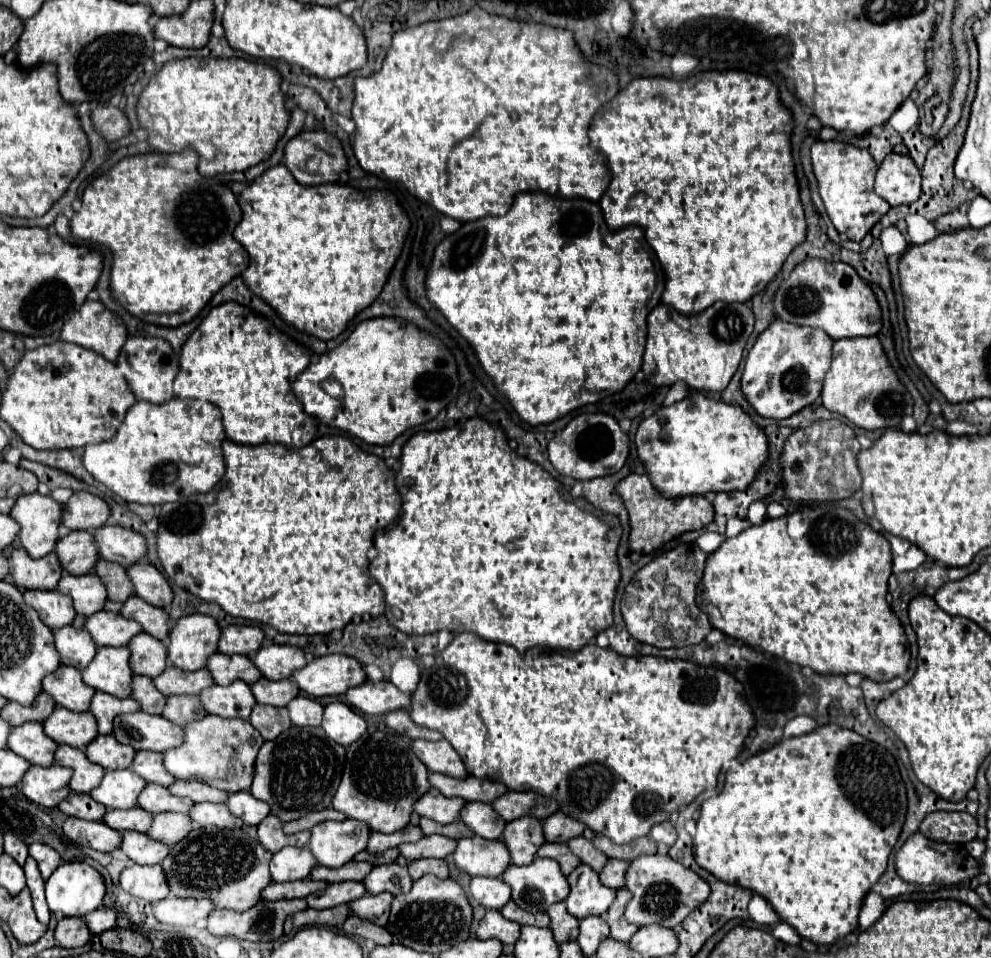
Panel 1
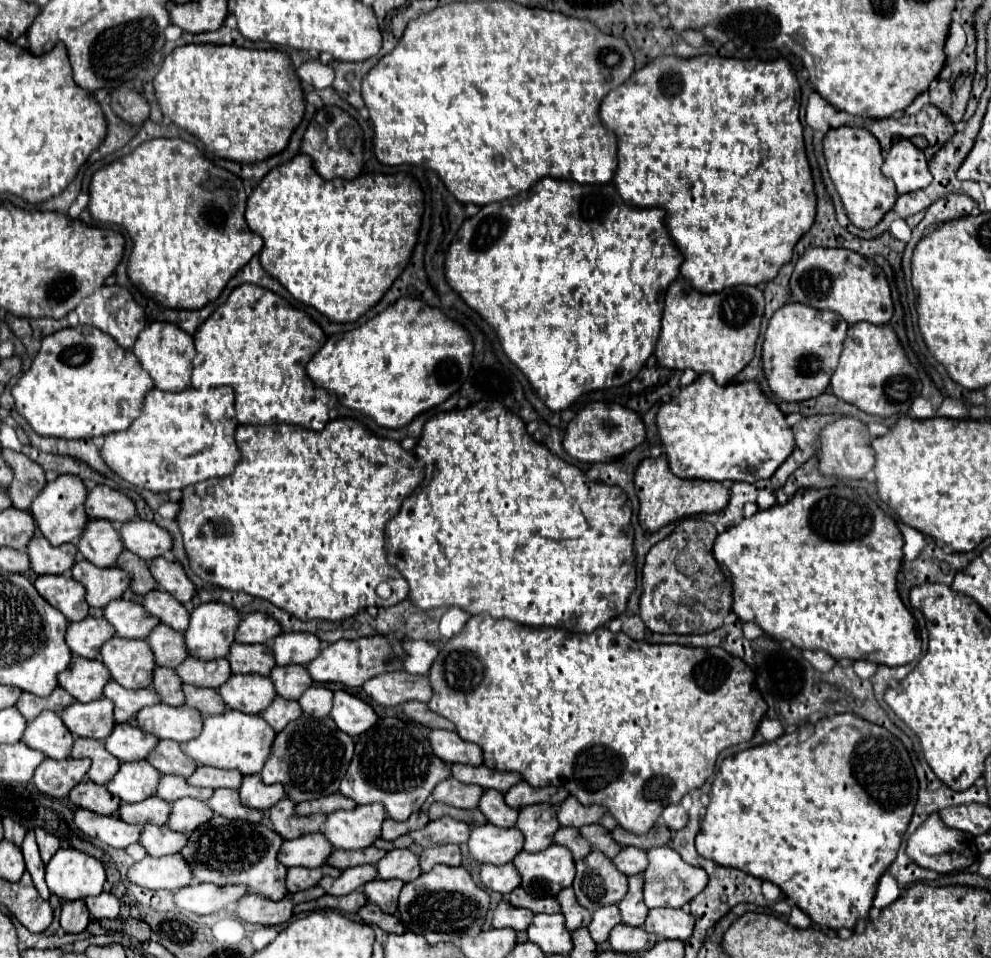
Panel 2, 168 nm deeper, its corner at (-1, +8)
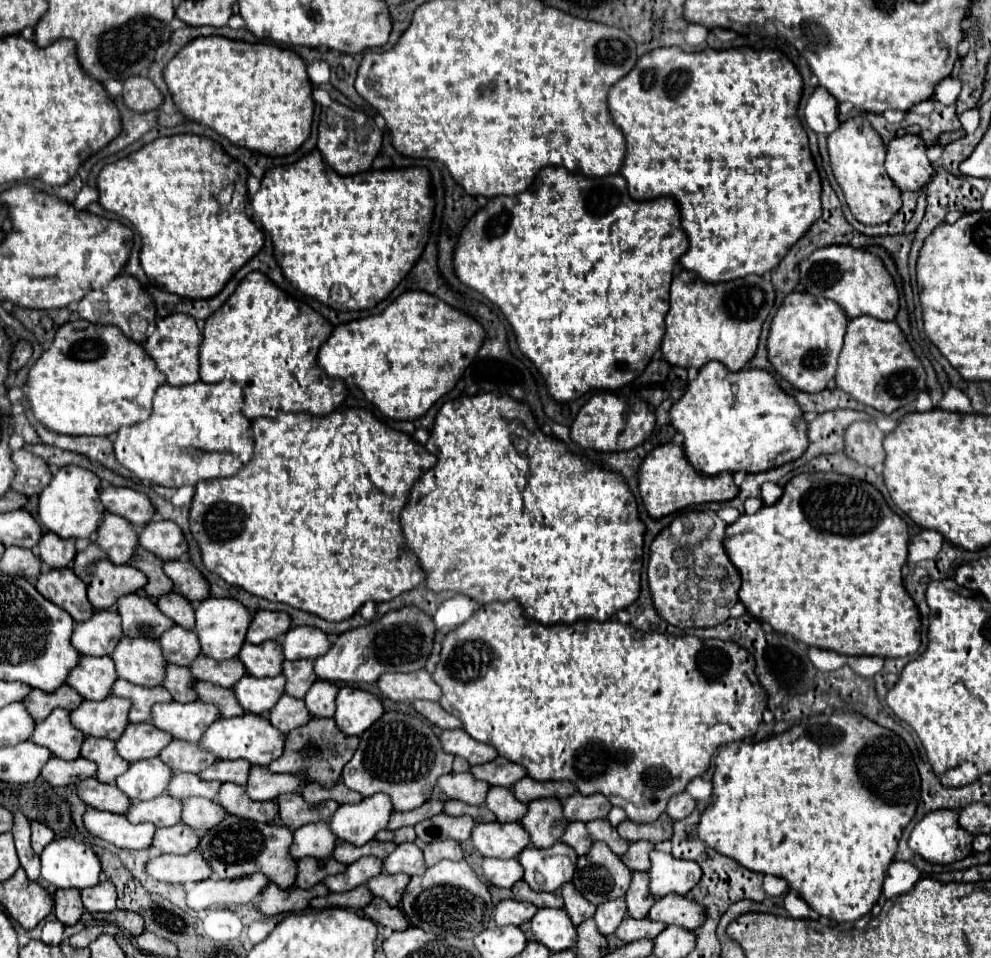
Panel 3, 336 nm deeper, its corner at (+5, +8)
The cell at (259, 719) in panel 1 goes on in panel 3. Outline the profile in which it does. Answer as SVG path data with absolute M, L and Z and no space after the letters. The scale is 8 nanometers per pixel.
M283 695L279 699L279 703L269 713L271 725L277 727L283 733L289 733L295 727L305 725L309 719L311 719L311 713L305 707L305 701L303 699L295 699L291 695Z

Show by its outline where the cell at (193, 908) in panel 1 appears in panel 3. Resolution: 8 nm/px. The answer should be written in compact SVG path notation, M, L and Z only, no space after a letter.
M263 873L241 879L205 879L187 891L187 905L195 911L255 901L269 885Z

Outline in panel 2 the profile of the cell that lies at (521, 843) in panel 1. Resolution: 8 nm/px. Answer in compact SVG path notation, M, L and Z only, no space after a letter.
M527 805L519 809L517 829L523 833L523 851L539 853L553 841L553 833L559 829L555 809L551 805Z

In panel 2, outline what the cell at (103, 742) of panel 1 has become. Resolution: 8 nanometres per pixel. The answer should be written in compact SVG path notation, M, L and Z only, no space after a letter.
M117 723L107 739L103 739L105 749L115 755L119 761L139 761L149 755L157 745L157 737L141 733L131 723Z

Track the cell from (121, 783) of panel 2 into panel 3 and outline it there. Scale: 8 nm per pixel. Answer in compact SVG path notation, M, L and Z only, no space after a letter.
M153 757L147 761L135 761L129 771L117 779L117 787L133 803L139 803L163 795L171 777L171 767L167 767L159 757Z

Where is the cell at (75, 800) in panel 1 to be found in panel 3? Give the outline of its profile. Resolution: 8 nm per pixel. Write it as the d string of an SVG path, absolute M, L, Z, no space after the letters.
M95 777L85 779L77 785L77 795L91 807L111 813L127 813L131 807L131 799L125 797L115 785L107 785L97 781Z

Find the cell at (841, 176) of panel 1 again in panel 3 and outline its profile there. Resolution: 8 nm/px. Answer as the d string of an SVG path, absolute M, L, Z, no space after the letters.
M853 117L853 119L847 119L845 123L841 123L839 129L829 135L827 147L829 147L833 173L845 193L845 201L851 207L851 213L863 225L881 225L899 213L899 209L903 205L901 191L895 189L893 181L889 179L887 171L885 171L885 165L883 165L887 147L867 119Z

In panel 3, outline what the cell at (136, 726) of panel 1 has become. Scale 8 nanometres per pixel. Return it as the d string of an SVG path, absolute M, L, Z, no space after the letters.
M193 701L193 703L159 703L153 707L153 725L171 733L175 739L199 743L205 729L219 719L215 705Z

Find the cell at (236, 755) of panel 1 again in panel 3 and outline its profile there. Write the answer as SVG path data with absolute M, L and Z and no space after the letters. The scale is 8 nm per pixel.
M245 713L243 717L231 717L231 719L219 717L215 723L209 725L209 729L205 731L199 743L203 749L215 753L217 759L247 759L251 761L251 765L267 767L271 761L279 759L279 755L283 753L285 733L275 729L269 723L269 719L265 719L263 715Z

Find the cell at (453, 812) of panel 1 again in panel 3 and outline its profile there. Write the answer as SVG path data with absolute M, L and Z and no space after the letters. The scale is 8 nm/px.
M463 771L463 773L443 775L437 781L437 787L449 799L459 799L459 801L463 801L467 805L483 805L491 785L487 781L475 779L471 775L471 771Z

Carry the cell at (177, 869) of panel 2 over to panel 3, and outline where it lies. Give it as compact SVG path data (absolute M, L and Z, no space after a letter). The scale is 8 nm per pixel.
M201 853L161 855L147 863L147 873L165 883L197 883L213 875L211 865Z

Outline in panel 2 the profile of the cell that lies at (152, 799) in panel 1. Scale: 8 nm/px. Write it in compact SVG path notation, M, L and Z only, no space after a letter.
M161 775L161 781L157 785L157 797L161 797L167 803L173 803L177 799L183 797L193 797L199 801L207 801L211 797L211 789L199 789L199 787L191 787L185 783L183 777L177 775Z

